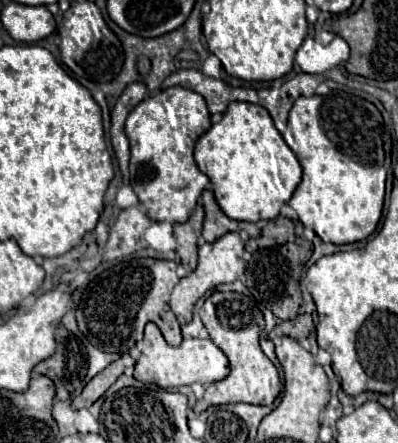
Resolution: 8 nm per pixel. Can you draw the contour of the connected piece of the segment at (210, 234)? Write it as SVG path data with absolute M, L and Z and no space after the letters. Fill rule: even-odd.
M204 190L204 192L202 192L202 204L204 204L204 210L206 210L202 236L204 236L206 242L218 240L218 238L224 236L226 232L246 230L250 236L258 236L258 234L260 234L260 230L258 230L256 224L252 224L252 222L238 222L238 220L228 218L228 216L220 210L220 206L216 204L214 194L212 194L210 190Z

